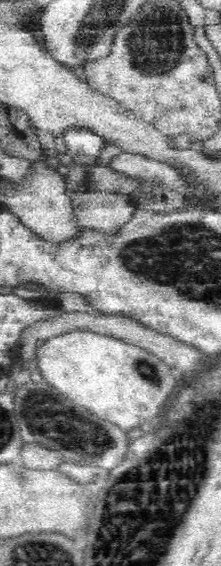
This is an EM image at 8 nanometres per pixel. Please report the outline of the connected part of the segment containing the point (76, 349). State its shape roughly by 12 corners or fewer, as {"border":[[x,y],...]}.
{"border":[[94,331],[37,349],[46,384],[125,432],[178,388],[145,348]]}

